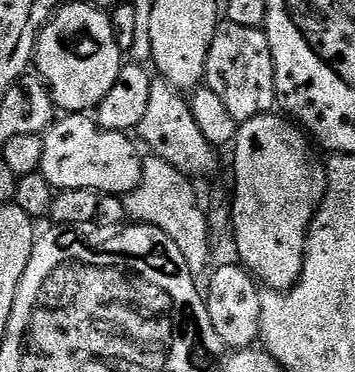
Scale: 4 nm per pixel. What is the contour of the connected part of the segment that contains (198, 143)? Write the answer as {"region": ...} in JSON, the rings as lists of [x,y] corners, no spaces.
{"region":[[[156,75],[152,78],[150,104],[146,107],[146,115],[142,115],[138,137],[141,142],[144,140],[148,144],[147,152],[151,156],[166,159],[166,163],[178,167],[178,171],[193,179],[212,177],[221,168],[222,163],[216,158],[217,146],[212,145],[206,135],[202,135],[198,123],[194,123],[189,98],[165,77]]]}

